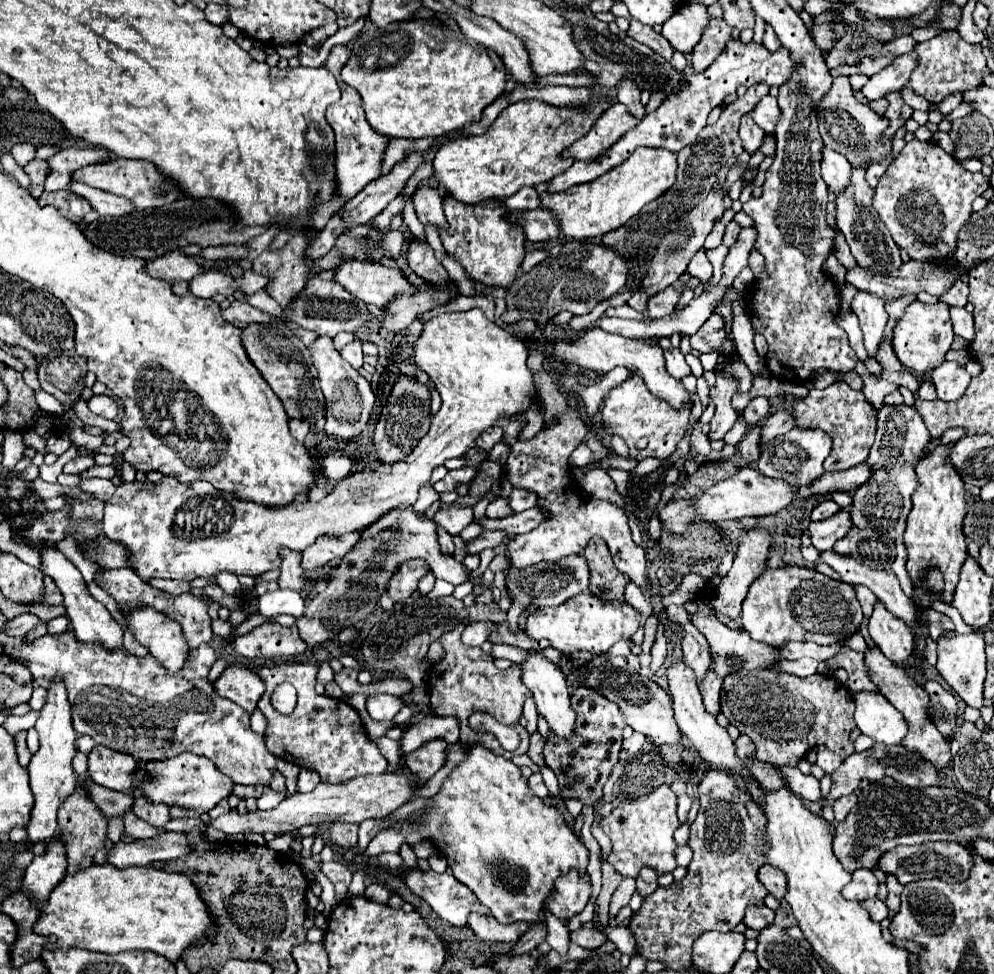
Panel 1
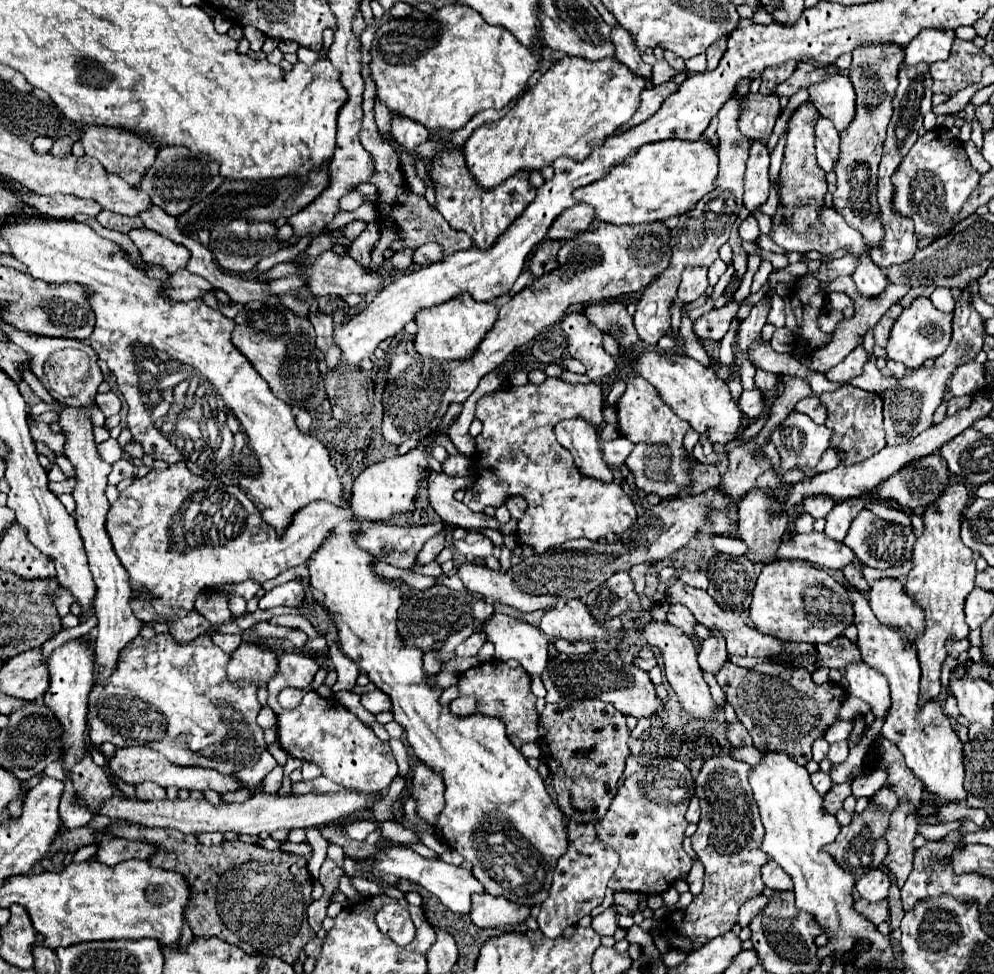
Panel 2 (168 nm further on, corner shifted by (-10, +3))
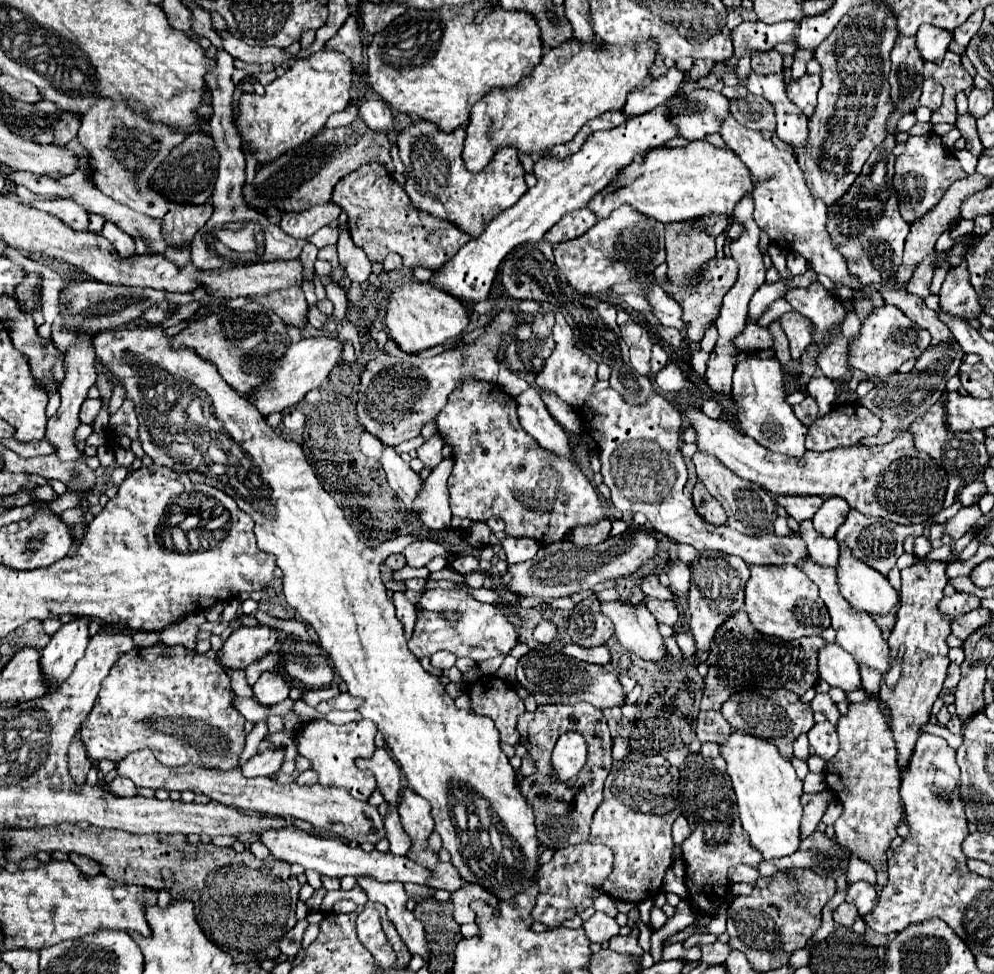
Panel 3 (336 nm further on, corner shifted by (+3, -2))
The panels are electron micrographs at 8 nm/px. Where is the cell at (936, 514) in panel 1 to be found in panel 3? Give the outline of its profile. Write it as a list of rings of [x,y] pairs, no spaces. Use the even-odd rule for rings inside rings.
[[[916,557],[914,565],[902,571],[902,589],[900,589],[900,609],[896,615],[896,625],[890,633],[890,647],[904,647],[904,665],[902,679],[898,687],[890,691],[882,683],[880,699],[892,711],[892,733],[898,749],[898,765],[906,765],[914,743],[920,735],[920,725],[928,723],[932,703],[938,699],[942,691],[942,683],[948,673],[948,635],[950,635],[950,619],[940,613],[938,603],[944,597],[944,587],[948,583],[946,563],[944,561],[926,561],[924,557]]]

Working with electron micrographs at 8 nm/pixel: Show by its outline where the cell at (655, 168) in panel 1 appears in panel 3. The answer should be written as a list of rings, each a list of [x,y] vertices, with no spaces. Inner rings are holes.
[[[694,141],[682,149],[658,147],[648,151],[642,163],[632,161],[620,169],[612,183],[588,201],[588,209],[598,219],[604,219],[614,209],[630,205],[638,213],[668,225],[706,213],[730,215],[738,199],[750,193],[752,187],[754,185],[746,165],[738,159],[738,155],[734,155],[732,149],[720,149],[708,141]]]

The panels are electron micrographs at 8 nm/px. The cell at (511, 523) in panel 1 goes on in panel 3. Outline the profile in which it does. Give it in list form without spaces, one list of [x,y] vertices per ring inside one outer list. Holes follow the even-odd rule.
[[[386,447],[382,453],[382,465],[388,475],[390,487],[396,491],[396,495],[404,501],[408,509],[412,509],[414,499],[420,495],[424,487],[424,479],[420,473],[416,473],[392,447]]]

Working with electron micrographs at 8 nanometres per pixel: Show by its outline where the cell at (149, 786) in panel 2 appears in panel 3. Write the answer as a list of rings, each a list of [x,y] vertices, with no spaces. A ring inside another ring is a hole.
[[[114,779],[110,785],[108,785],[110,791],[114,791],[114,795],[122,795],[122,797],[134,797],[138,795],[138,787],[134,783],[130,783],[130,779]]]

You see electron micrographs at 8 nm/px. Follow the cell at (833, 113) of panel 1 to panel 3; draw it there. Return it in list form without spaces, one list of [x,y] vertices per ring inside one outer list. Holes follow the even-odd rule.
[[[804,75],[798,81],[788,83],[788,97],[794,105],[798,105],[806,117],[814,115],[816,109],[816,95],[820,91],[820,75]]]

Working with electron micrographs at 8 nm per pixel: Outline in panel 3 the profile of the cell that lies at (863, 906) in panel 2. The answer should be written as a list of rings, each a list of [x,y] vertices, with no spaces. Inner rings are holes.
[[[842,903],[840,907],[834,909],[834,921],[844,925],[844,927],[852,927],[854,921],[858,917],[858,909],[854,905],[848,905],[848,903]]]

